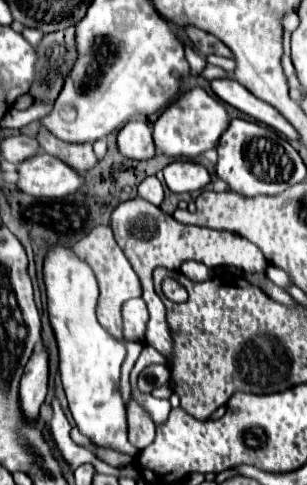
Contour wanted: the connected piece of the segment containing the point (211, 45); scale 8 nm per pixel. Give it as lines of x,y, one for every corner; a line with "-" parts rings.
184,26
184,32
186,32
186,36
192,40
192,44
194,44
194,48
200,52
200,54
204,54
204,56
208,56
208,54
218,54
218,56
232,56
230,54
230,50
216,38
216,36
212,36
210,32
206,32
206,30
202,30
202,28
196,28
196,26

